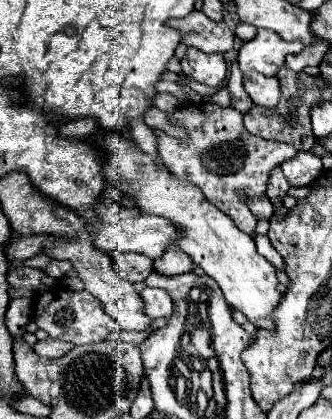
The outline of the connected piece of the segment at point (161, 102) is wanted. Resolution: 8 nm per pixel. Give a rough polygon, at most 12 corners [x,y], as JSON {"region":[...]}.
{"region":[[160,93],[152,105],[166,113],[174,113],[180,101],[170,93]]}

